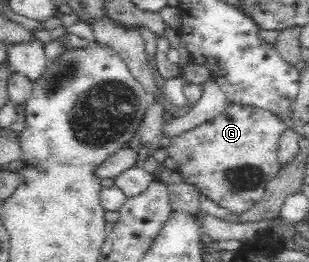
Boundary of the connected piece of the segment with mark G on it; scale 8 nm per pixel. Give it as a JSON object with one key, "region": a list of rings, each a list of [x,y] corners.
{"region":[[[229,103],[226,109],[209,121],[198,125],[195,129],[182,133],[170,141],[167,148],[168,156],[172,158],[183,181],[194,185],[200,194],[205,195],[214,203],[228,209],[236,215],[246,211],[260,200],[265,193],[268,183],[276,179],[281,171],[277,157],[277,150],[282,136],[287,131],[289,123],[277,117],[271,112],[256,108],[254,106]]]}

